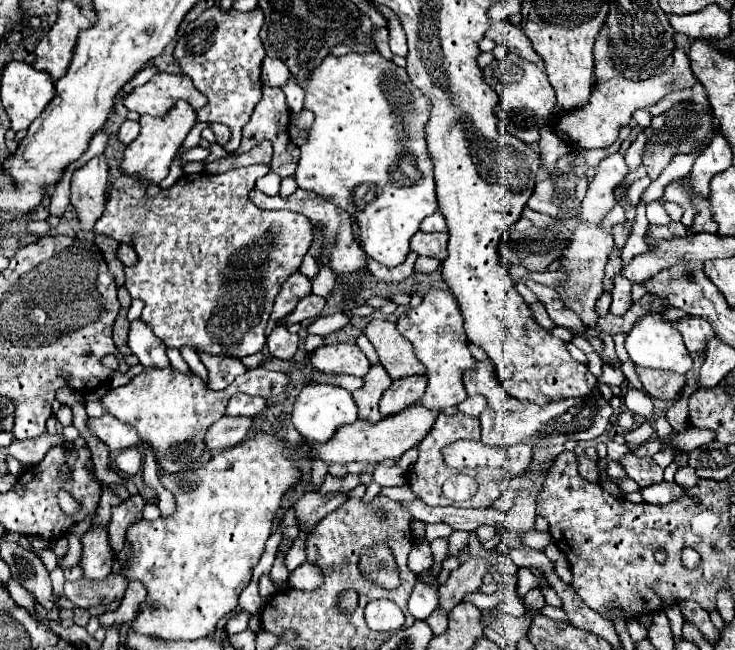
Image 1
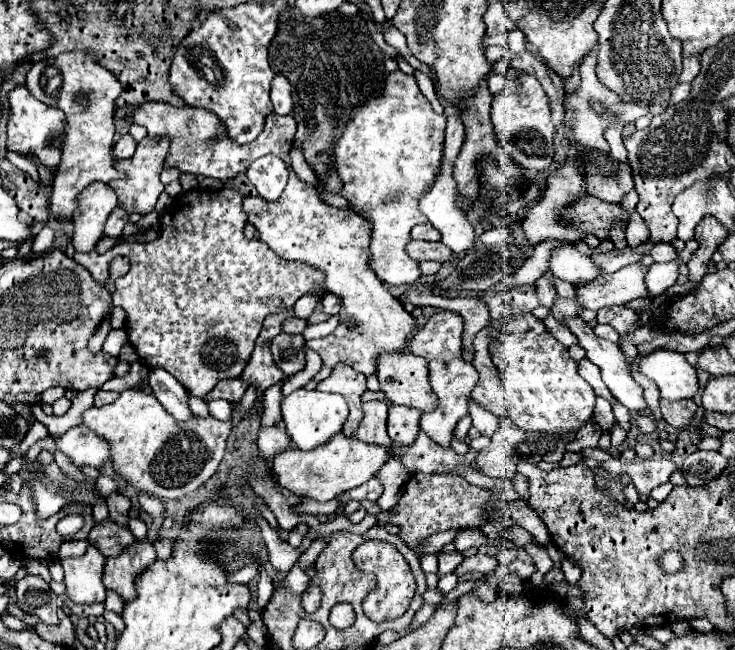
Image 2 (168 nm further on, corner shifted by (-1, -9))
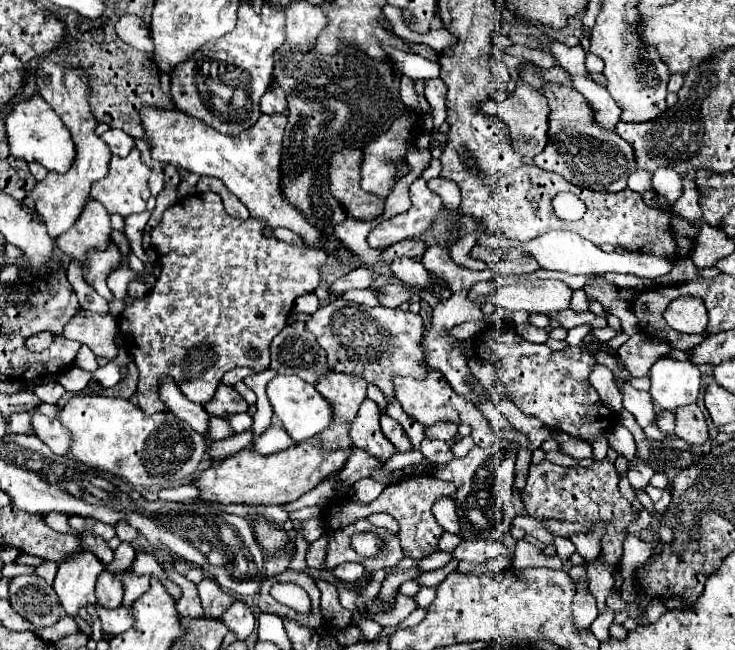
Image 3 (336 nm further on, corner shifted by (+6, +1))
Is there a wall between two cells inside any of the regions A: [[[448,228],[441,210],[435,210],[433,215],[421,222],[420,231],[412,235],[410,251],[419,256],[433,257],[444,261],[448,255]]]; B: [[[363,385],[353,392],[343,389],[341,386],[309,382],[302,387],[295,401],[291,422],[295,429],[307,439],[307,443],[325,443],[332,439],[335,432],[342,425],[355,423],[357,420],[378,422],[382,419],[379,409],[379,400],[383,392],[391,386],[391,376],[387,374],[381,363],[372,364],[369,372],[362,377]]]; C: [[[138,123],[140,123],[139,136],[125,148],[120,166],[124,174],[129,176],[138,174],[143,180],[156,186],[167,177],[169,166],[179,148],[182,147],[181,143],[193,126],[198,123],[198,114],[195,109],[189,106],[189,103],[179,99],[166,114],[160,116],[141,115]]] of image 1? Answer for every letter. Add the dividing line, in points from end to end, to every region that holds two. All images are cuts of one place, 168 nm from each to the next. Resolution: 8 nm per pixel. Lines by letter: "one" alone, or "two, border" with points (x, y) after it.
A: two, border (420, 230), (425, 232), (443, 230), (447, 232)
B: two, border (352, 392), (351, 396), (358, 409), (359, 419)
C: one

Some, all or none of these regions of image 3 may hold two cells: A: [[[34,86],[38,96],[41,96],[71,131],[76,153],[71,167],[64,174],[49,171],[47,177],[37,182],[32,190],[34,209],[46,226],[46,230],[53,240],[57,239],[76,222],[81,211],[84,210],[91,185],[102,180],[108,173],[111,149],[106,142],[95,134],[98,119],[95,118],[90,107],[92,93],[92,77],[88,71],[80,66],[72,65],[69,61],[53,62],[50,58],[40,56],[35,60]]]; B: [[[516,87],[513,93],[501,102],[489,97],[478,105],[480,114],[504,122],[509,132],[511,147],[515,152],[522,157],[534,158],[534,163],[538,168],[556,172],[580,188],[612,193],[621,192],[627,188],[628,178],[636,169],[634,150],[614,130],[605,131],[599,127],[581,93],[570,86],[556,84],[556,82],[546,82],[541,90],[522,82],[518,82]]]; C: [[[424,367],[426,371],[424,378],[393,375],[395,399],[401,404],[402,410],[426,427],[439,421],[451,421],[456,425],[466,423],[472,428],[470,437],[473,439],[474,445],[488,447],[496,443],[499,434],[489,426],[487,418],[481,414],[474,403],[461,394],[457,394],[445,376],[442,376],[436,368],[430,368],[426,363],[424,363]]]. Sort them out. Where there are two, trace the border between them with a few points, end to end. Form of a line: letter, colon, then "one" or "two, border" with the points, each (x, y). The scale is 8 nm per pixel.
A: one
B: two, border (541, 90), (546, 98), (549, 109), (547, 140), (541, 151), (533, 157)
C: one

